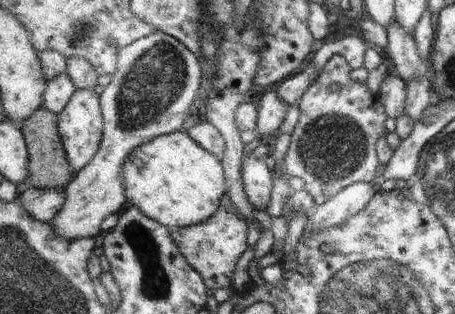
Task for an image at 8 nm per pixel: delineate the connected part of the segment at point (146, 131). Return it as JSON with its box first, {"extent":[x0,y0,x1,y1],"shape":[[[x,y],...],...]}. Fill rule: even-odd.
{"extent":[50,30,203,241],"shape":[[[157,30],[121,51],[116,75],[99,96],[105,118],[101,148],[92,163],[65,187],[65,206],[50,223],[57,237],[66,241],[97,239],[104,218],[119,215],[128,206],[123,177],[126,164],[139,147],[184,130],[190,106],[202,96],[203,67],[180,40]]]}

